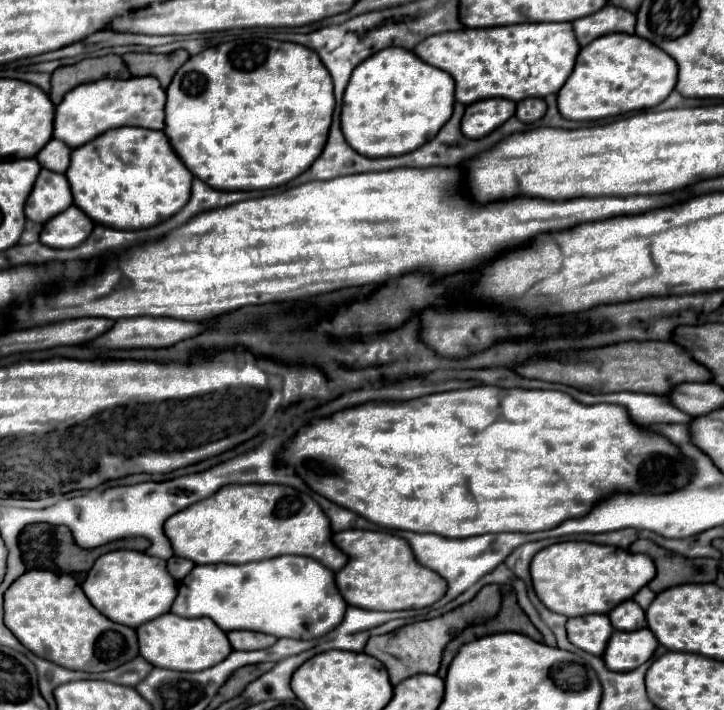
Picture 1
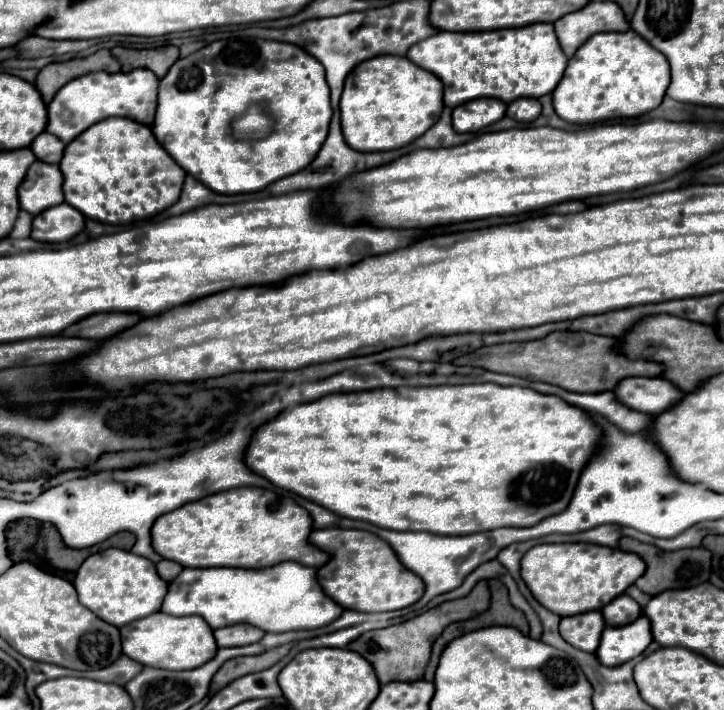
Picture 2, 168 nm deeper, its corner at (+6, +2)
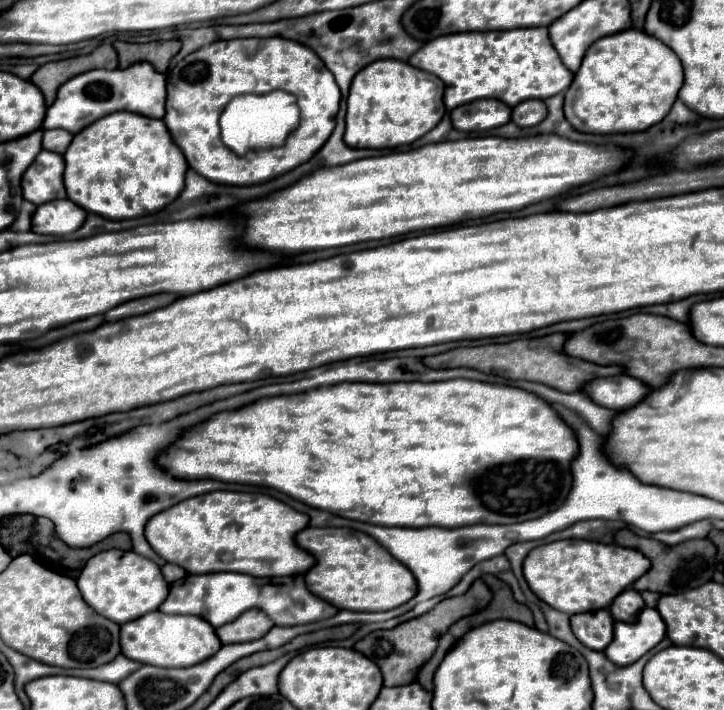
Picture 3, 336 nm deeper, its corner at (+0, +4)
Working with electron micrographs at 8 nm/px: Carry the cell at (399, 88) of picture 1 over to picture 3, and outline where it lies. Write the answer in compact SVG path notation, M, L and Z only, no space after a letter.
M376 60L352 80L344 140L352 148L396 148L412 144L430 132L444 114L442 80L438 76L414 68L404 60Z

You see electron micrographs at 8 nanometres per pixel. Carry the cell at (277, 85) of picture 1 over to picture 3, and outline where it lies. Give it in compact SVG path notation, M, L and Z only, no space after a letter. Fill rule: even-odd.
M236 38L236 40L220 40L214 44L208 44L192 54L188 54L184 60L180 60L168 74L168 98L166 98L166 114L164 124L172 136L172 140L182 148L188 166L194 168L200 176L208 178L216 184L226 186L250 186L268 182L304 162L308 162L322 144L330 138L330 134L336 128L336 114L340 104L340 88L332 76L332 72L322 64L322 60L316 56L314 50L304 48L302 44L286 38ZM272 90L284 90L288 94L294 94L298 98L300 108L300 124L296 130L292 130L286 138L286 142L280 147L259 149L250 151L246 156L234 154L230 148L224 146L220 140L220 114L224 106L240 94L264 94Z

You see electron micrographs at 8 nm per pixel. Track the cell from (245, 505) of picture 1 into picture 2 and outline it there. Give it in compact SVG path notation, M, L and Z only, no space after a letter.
M234 488L206 496L196 502L188 502L168 514L156 518L152 526L152 548L166 560L174 560L186 568L212 568L212 566L232 566L232 568L268 568L280 562L300 562L304 566L320 568L328 562L328 554L308 544L312 532L310 514L298 506L292 498L280 498L272 490L264 488Z

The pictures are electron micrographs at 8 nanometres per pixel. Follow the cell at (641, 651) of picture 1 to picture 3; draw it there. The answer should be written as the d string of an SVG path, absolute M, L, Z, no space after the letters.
M644 608L634 624L614 624L614 638L604 654L620 666L640 660L666 634L666 624L654 608Z

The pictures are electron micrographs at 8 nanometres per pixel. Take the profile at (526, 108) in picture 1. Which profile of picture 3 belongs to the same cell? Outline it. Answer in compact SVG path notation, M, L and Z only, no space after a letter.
M524 100L512 108L512 122L520 128L530 128L546 118L546 104L542 100Z

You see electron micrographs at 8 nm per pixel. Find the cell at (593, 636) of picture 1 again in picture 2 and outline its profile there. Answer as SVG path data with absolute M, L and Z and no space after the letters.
M598 610L566 616L560 622L560 634L578 650L594 652L600 644L600 636L604 630L604 618Z

